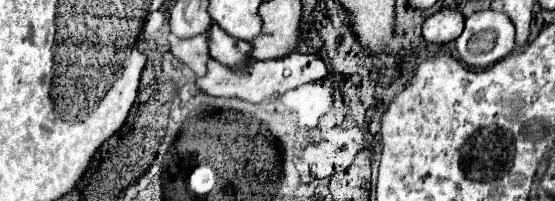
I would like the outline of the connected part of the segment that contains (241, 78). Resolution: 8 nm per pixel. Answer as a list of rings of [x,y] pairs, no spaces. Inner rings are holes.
[[[292,52],[290,56],[282,58],[282,60],[264,60],[264,62],[248,62],[242,70],[232,70],[226,68],[224,64],[218,64],[216,60],[208,62],[208,74],[204,78],[198,78],[198,88],[212,94],[212,96],[236,96],[248,102],[264,102],[274,94],[284,94],[288,90],[300,88],[308,82],[316,82],[328,76],[328,66],[324,64],[324,60],[318,54],[298,54]]]

